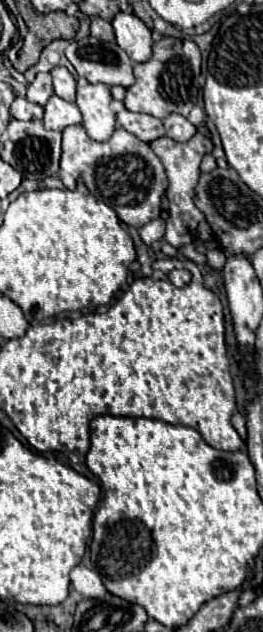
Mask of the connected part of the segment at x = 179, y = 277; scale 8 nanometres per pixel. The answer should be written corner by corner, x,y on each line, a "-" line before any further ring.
173,269
167,277
175,287
185,287
191,281
191,273
187,269

